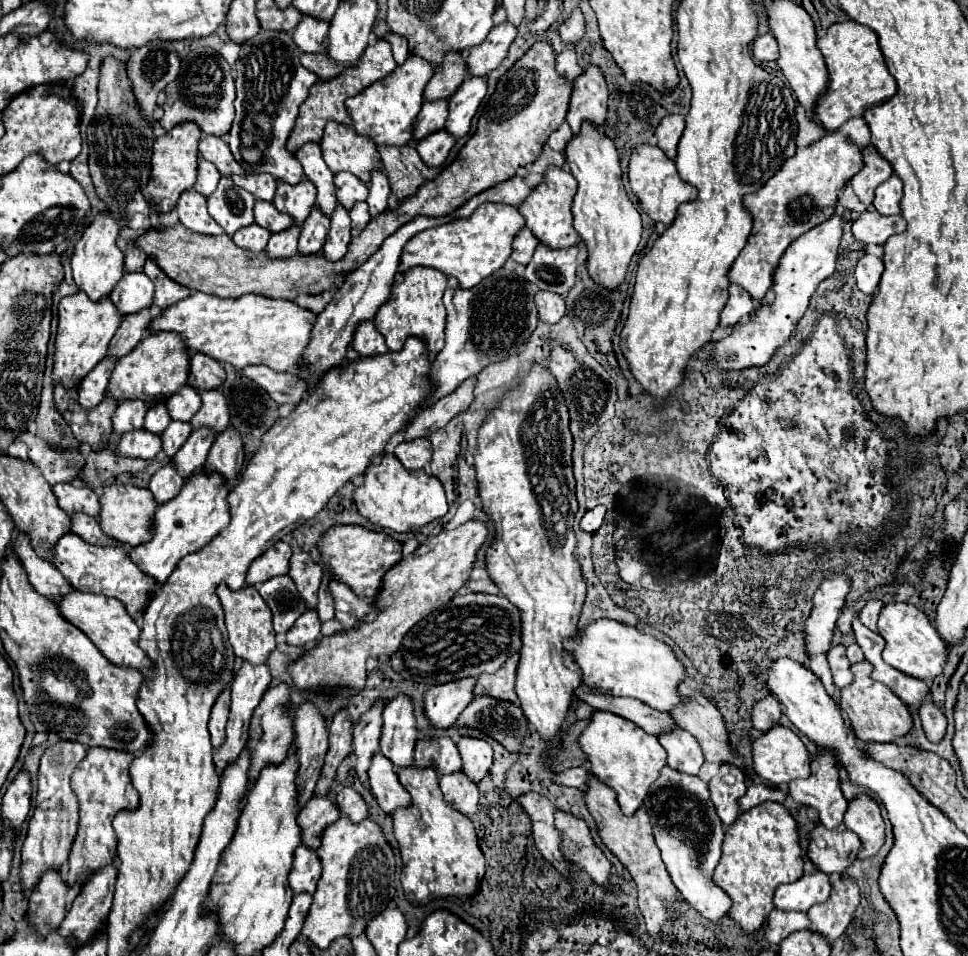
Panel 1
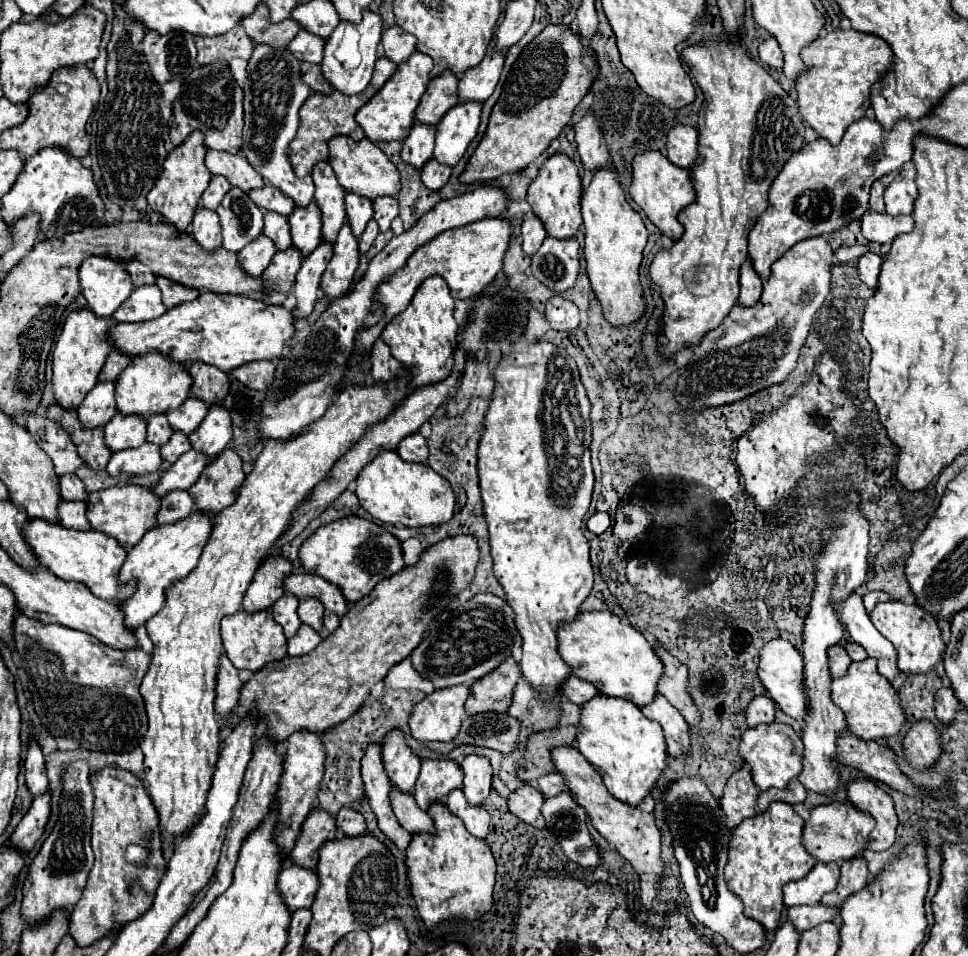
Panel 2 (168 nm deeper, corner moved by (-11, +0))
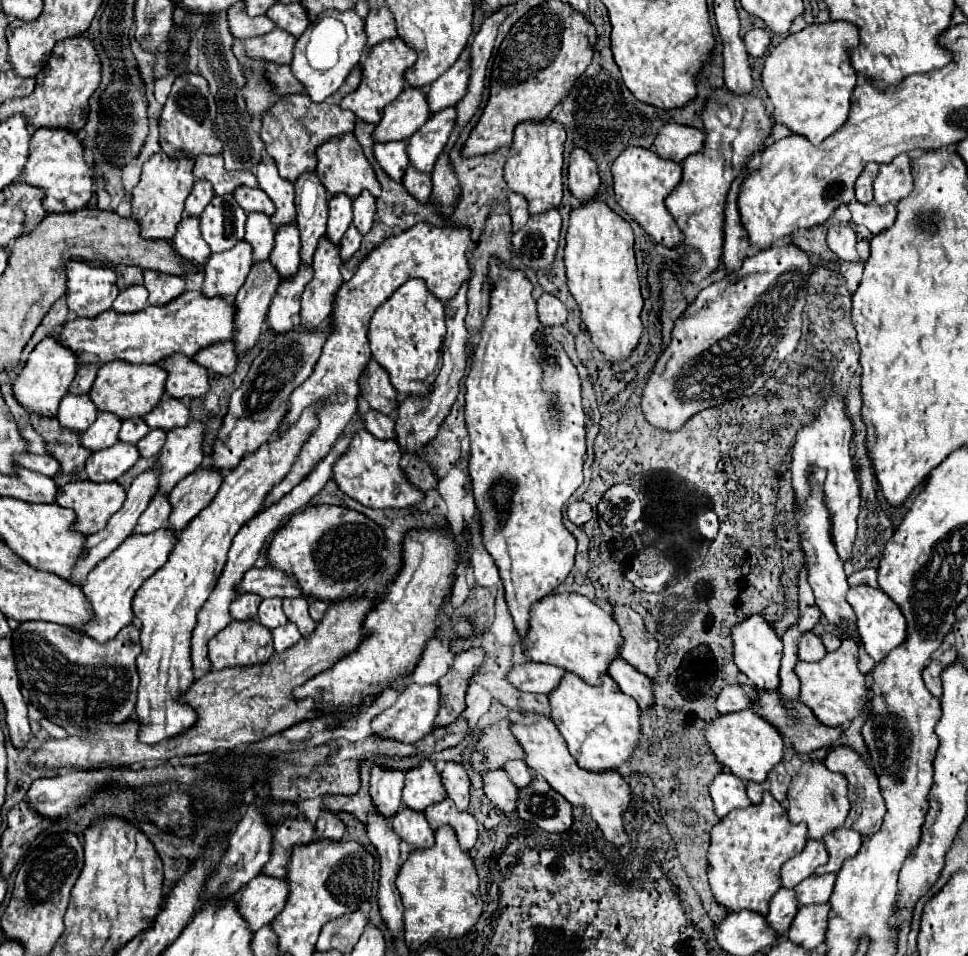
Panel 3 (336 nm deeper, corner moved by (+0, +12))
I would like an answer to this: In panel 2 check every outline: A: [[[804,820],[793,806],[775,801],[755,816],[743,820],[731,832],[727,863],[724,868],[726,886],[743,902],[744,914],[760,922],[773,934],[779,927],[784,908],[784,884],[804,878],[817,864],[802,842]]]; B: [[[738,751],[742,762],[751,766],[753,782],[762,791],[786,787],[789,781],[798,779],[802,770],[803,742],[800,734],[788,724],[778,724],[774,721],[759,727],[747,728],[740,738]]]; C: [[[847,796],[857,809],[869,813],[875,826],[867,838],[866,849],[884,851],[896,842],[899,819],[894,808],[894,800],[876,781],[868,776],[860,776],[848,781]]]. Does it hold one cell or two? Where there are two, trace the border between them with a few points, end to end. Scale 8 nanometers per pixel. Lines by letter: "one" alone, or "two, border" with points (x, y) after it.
A: one
B: one
C: one

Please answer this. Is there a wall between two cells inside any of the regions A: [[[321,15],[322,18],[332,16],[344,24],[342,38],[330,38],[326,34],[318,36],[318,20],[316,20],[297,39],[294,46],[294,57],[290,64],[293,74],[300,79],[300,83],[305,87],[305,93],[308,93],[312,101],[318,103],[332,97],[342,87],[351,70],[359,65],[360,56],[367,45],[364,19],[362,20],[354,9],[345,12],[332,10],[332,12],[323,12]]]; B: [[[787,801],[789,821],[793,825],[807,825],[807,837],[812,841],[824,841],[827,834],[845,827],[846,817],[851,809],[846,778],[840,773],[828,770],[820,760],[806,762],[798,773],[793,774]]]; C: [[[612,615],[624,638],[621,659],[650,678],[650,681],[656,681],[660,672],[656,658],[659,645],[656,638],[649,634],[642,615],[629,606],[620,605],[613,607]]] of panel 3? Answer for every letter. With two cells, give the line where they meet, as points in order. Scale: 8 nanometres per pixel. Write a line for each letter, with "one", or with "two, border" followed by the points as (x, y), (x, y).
A: one
B: one
C: one

